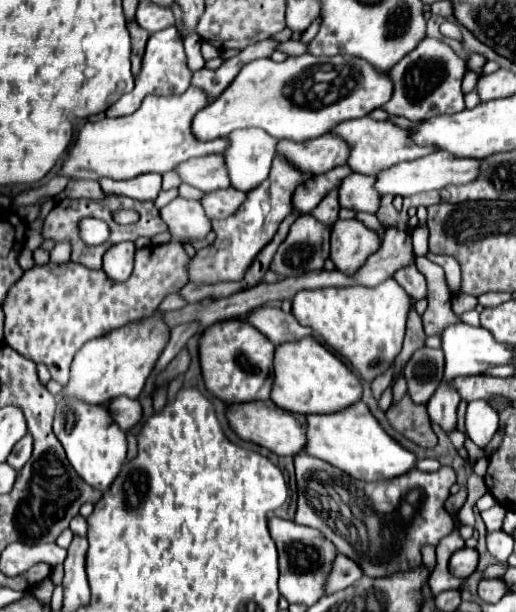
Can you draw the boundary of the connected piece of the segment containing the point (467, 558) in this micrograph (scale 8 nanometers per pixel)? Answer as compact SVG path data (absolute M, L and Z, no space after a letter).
M463 547L463 549L459 549L459 551L455 551L451 555L451 559L449 559L449 571L455 577L469 577L477 569L477 561L479 561L477 549Z

